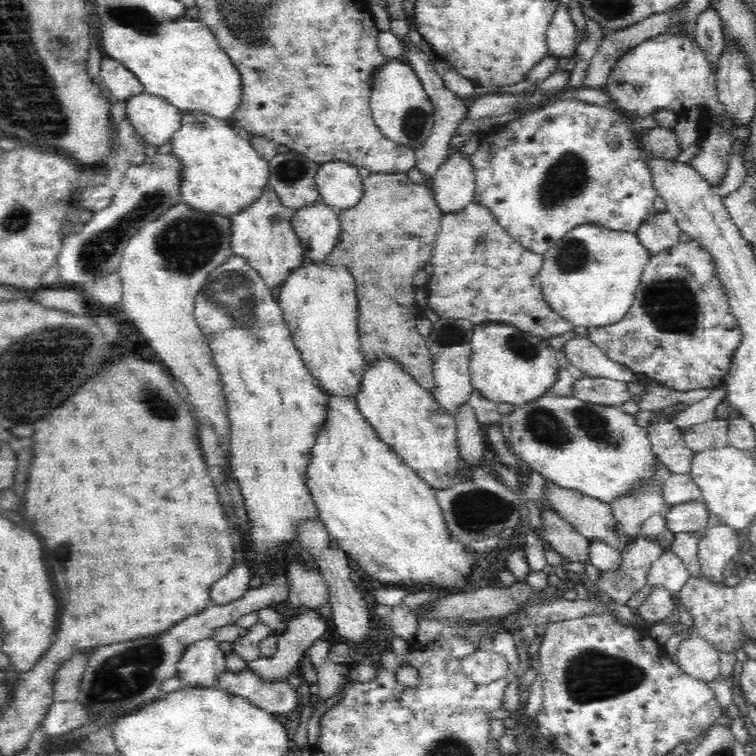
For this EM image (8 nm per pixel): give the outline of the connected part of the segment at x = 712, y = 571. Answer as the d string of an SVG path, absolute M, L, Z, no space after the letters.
M713 521L711 525L703 532L703 538L698 542L698 558L702 576L712 581L714 584L724 585L724 579L727 575L726 564L730 559L738 559L744 549L738 544L738 535L730 526L720 522Z

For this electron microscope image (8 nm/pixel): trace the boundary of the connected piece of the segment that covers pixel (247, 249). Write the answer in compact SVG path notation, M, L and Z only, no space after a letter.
M266 186L254 203L231 216L232 254L244 257L270 289L282 285L291 270L304 262L300 239L291 225L292 215L293 211L284 207L272 187Z

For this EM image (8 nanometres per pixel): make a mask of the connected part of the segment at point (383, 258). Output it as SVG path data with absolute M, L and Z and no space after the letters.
M370 173L363 180L363 195L355 207L338 211L341 220L340 238L334 250L324 260L329 265L344 265L354 275L359 308L359 337L361 351L367 366L382 355L390 355L400 363L408 374L428 391L436 388L432 372L431 357L427 339L418 333L416 320L424 317L423 308L415 301L412 279L418 270L433 257L436 236L443 219L443 213L434 197L432 189L424 184L412 182L406 173Z

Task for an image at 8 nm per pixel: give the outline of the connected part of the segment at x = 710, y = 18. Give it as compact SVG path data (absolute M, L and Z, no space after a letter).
M708 7L699 12L695 22L694 36L697 46L700 46L701 51L706 54L712 65L712 73L716 74L726 41L722 19L714 7Z

